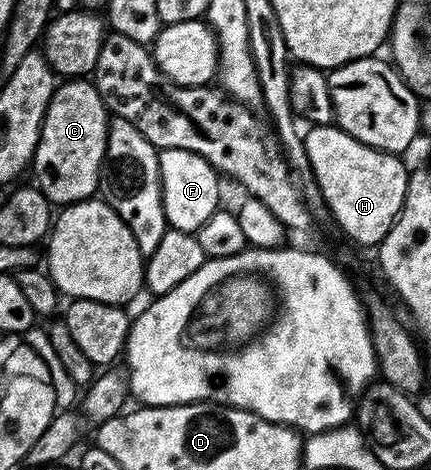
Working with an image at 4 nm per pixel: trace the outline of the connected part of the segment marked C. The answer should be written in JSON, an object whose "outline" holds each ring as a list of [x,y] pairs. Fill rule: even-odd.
{"outline":[[[71,77],[68,83],[60,82],[49,101],[49,109],[45,113],[45,121],[41,125],[41,133],[37,141],[37,149],[33,160],[34,182],[43,196],[53,205],[80,203],[82,199],[92,198],[100,190],[103,161],[107,157],[107,127],[109,112],[103,103],[101,93],[94,82],[83,77]]]}

